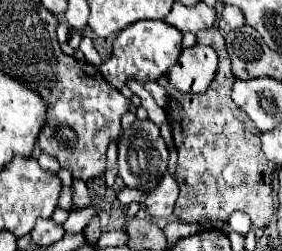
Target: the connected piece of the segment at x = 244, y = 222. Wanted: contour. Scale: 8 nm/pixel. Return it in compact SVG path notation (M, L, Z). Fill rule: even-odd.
M236 213L230 221L228 221L228 225L232 227L232 231L236 231L238 235L246 235L248 231L250 231L250 219L248 219L248 215L240 215L240 213Z

